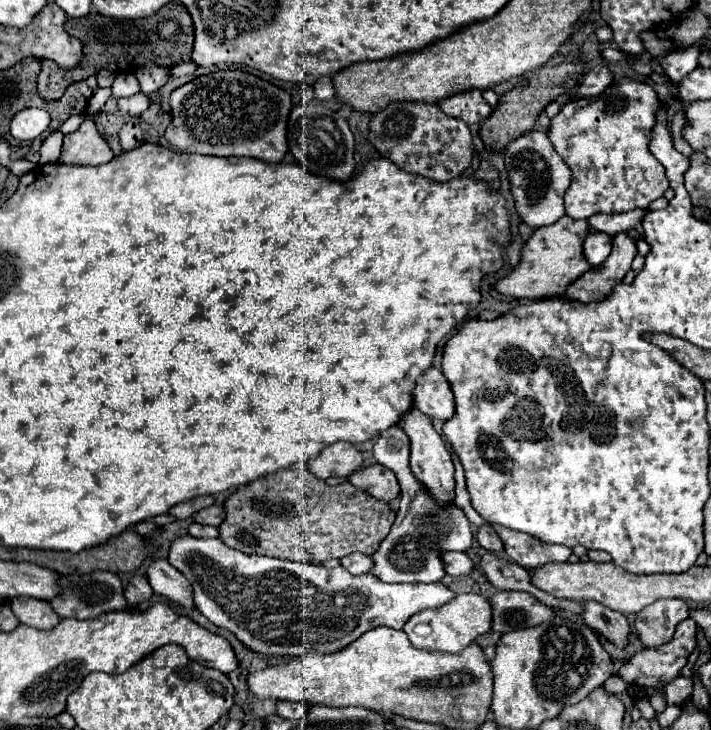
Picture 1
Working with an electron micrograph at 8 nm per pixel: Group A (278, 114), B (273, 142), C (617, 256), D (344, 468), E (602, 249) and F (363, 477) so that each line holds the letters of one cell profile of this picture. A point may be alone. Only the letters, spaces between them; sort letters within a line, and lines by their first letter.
A B
C
D
E
F

